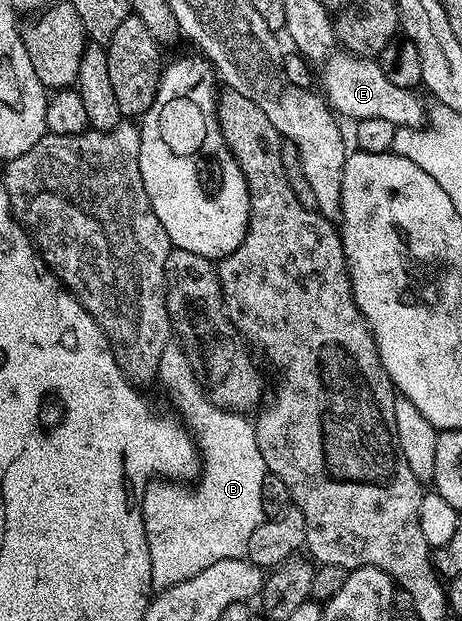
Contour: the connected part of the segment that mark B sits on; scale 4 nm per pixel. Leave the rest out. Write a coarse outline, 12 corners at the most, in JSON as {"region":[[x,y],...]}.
{"region":[[180,342],[159,383],[196,442],[194,491],[140,496],[154,592],[242,558],[267,518],[254,420]]}

